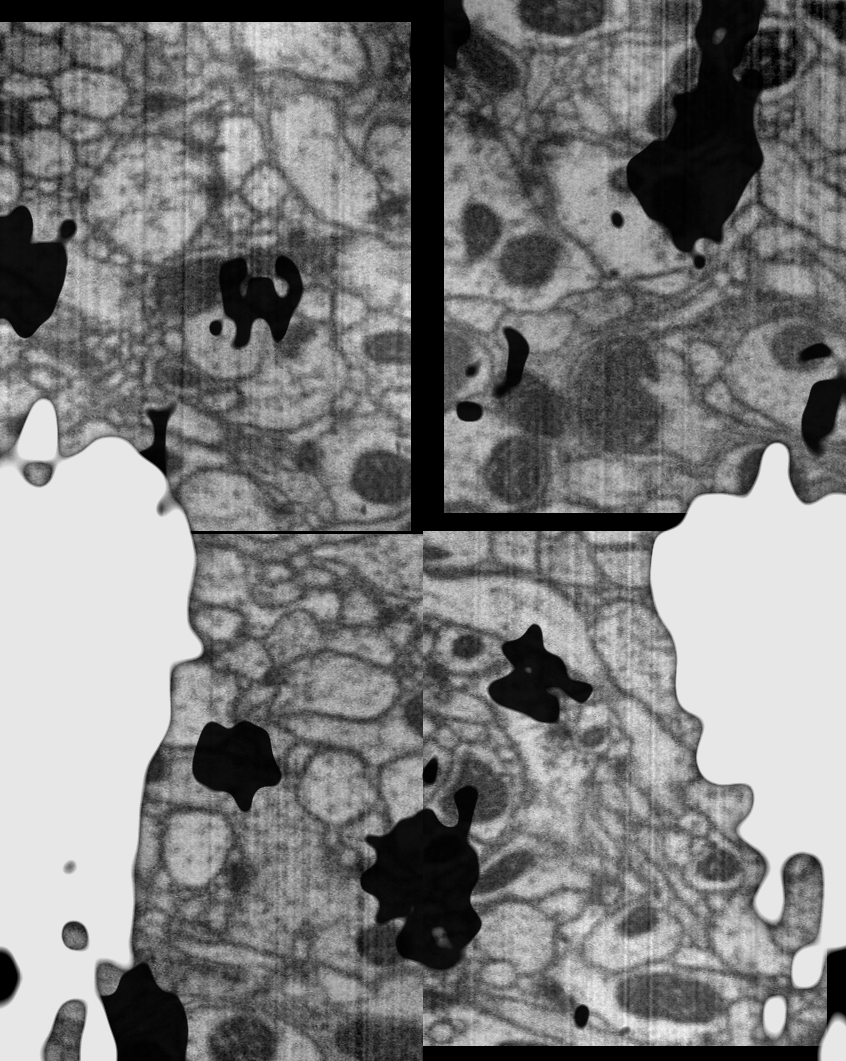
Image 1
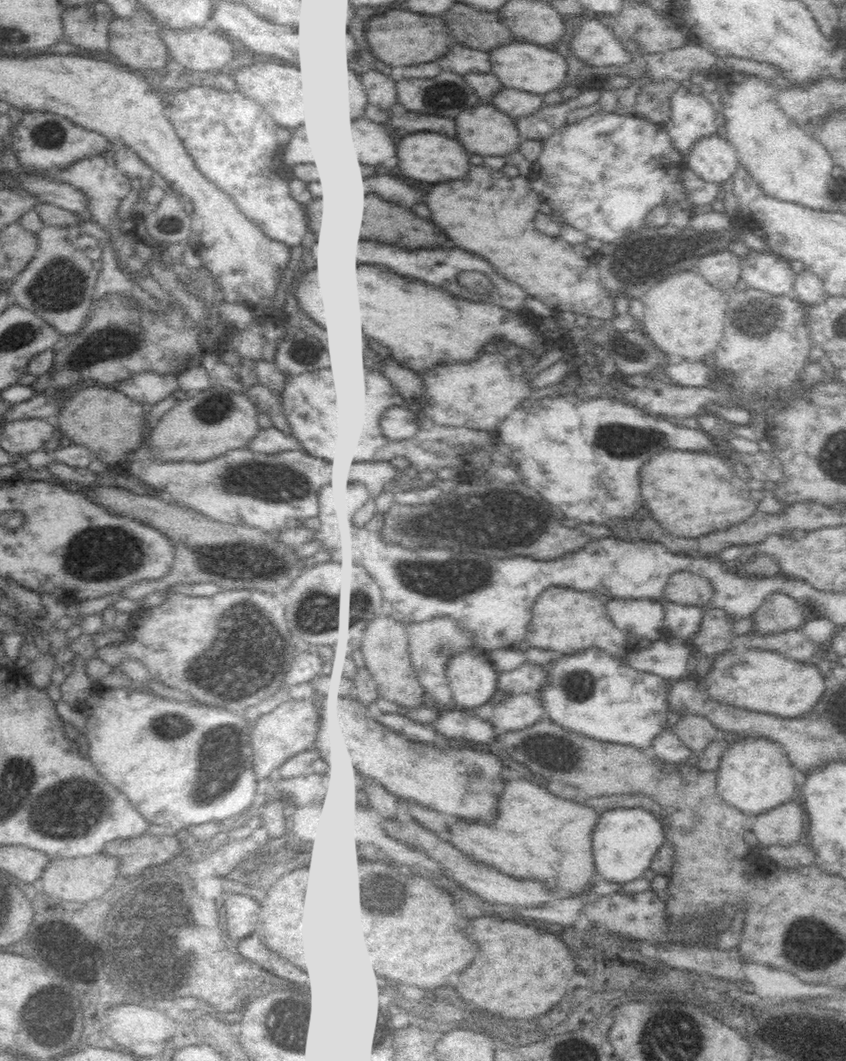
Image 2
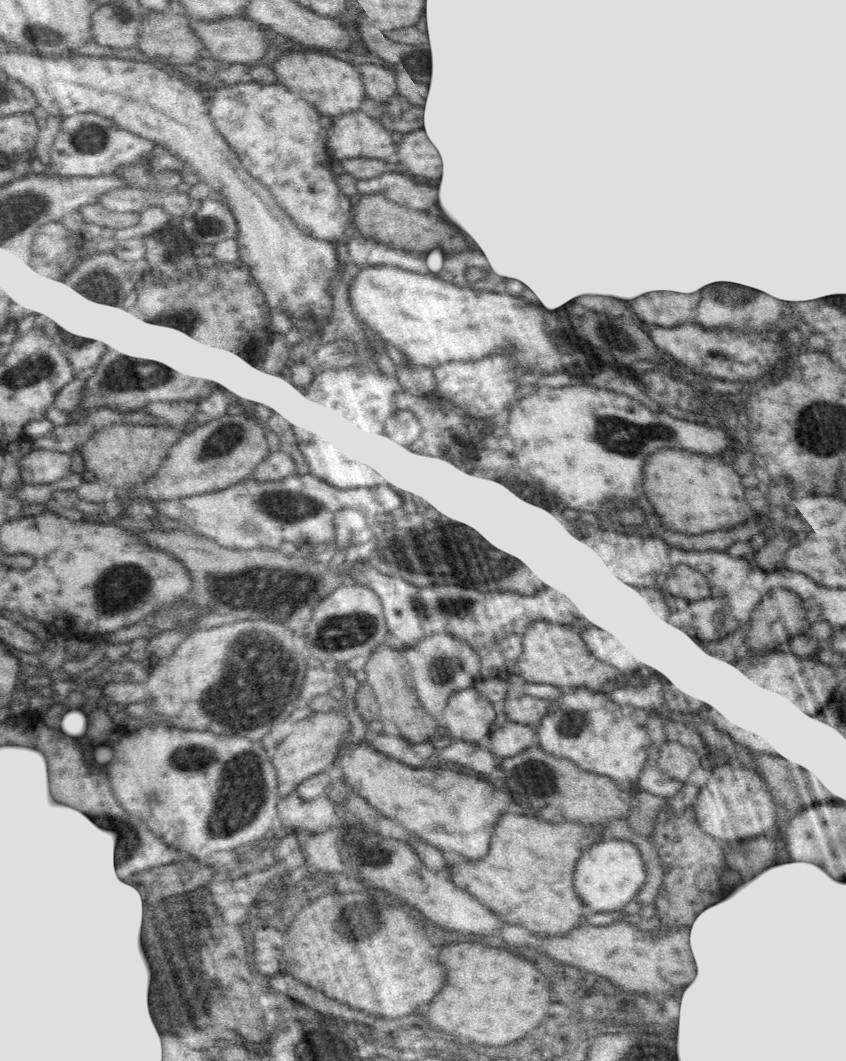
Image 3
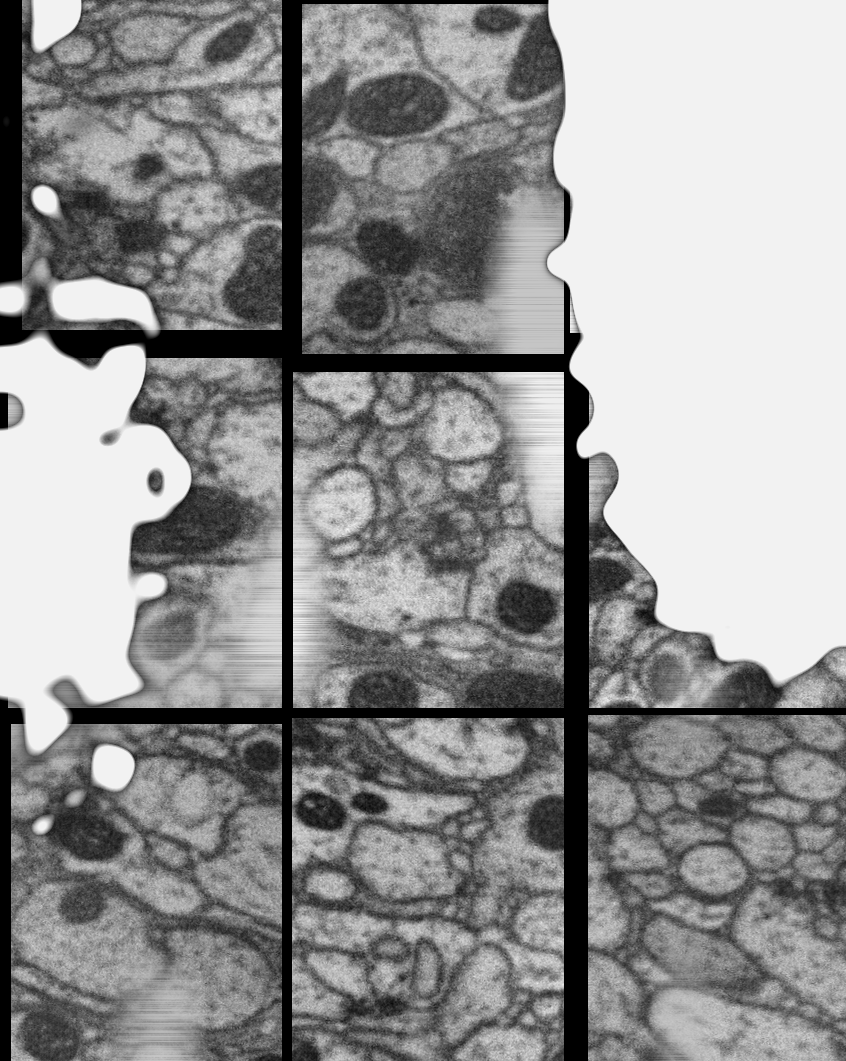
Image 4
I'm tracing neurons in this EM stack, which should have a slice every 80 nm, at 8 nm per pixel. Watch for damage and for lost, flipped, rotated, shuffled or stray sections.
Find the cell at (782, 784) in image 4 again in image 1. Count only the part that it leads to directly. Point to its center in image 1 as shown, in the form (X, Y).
(83, 91)

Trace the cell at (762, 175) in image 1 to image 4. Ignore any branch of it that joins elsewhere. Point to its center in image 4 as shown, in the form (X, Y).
(174, 797)

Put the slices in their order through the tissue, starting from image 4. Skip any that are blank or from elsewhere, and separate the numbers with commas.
4, 3, 2, 1

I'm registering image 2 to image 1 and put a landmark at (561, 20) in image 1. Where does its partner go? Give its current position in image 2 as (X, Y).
(98, 569)

